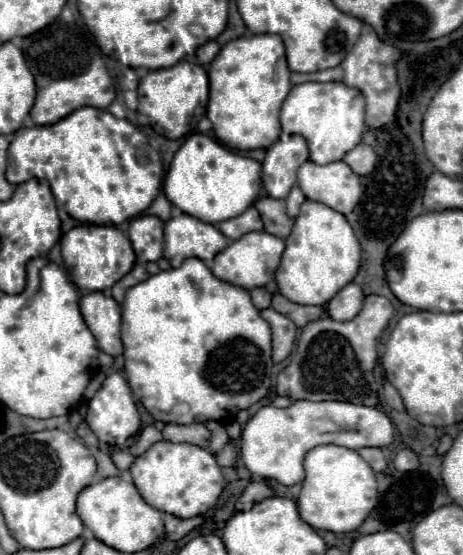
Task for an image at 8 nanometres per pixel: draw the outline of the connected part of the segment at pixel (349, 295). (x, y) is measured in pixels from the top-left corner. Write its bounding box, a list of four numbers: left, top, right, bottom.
[327,282,365,322]

